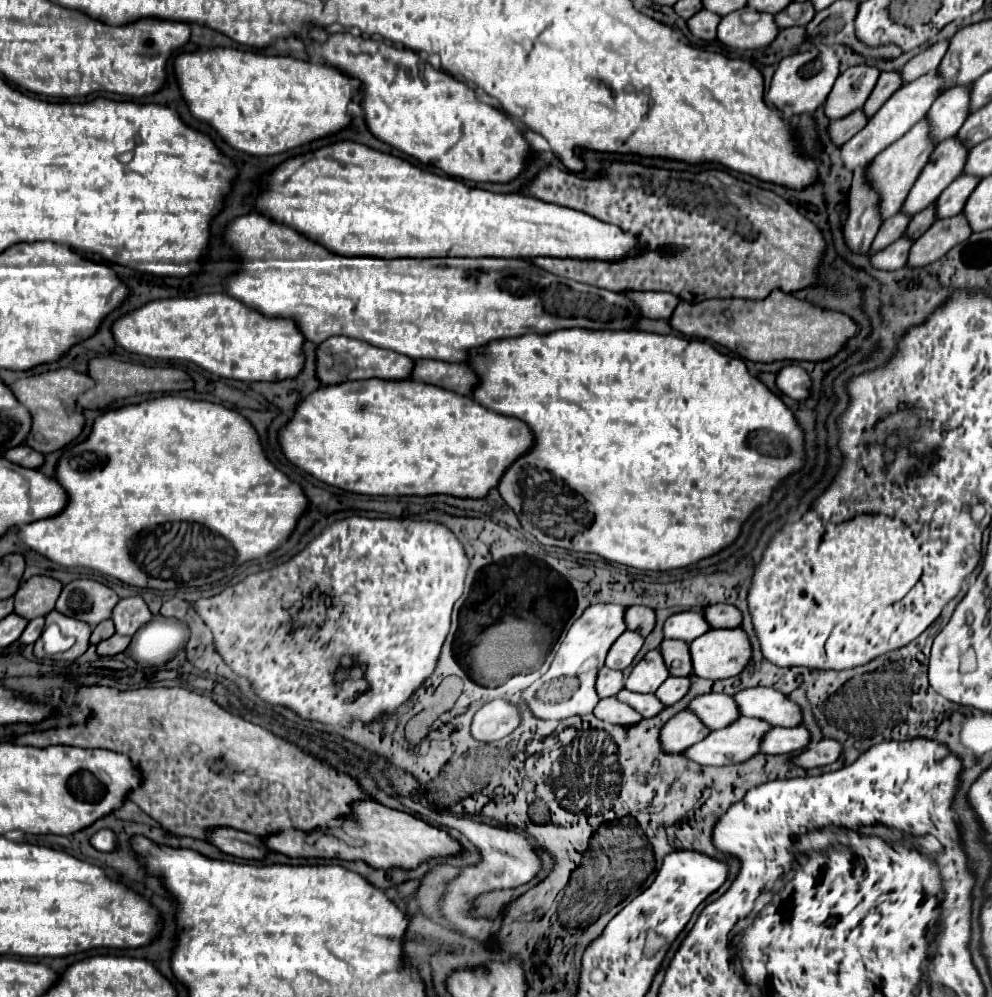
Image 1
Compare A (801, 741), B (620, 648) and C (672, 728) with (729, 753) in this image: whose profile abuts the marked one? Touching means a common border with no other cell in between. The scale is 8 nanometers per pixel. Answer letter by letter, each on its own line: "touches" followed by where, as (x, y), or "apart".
A: touches (761, 738)
B: apart
C: touches (695, 742)

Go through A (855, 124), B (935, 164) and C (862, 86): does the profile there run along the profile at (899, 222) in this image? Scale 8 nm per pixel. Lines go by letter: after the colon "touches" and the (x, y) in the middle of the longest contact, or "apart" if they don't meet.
A: apart
B: touches (905, 213)
C: apart

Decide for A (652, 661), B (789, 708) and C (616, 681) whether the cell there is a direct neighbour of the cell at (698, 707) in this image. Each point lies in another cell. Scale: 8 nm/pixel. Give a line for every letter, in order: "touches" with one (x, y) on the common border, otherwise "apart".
A: apart
B: touches (736, 704)
C: apart

